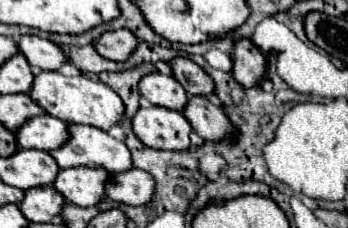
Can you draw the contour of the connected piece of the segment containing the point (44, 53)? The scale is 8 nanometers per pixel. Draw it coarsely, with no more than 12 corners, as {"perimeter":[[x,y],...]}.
{"perimeter":[[39,36],[17,44],[29,64],[59,70],[69,60],[61,46]]}

